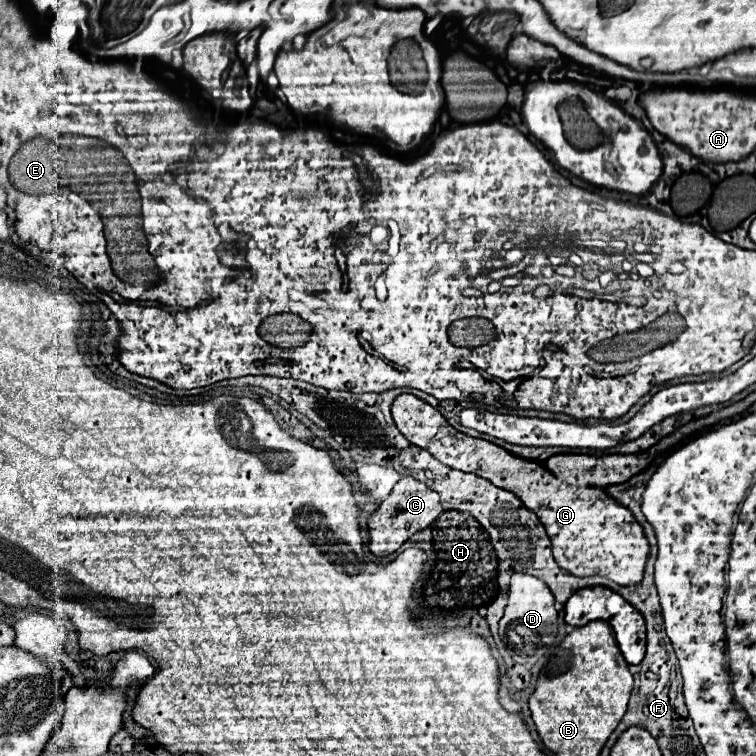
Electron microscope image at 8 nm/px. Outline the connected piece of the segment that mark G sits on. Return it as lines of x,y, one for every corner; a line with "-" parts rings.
413,394
397,396
391,414
399,432
411,444
427,450
445,466
477,474
517,494
529,510
535,512
537,508
537,516
551,538
553,556
563,570
573,576
605,576
621,586
639,584
649,554
649,542
633,514
625,506
615,504
603,488
569,486
539,462
517,458
489,440
471,438
455,430
437,408

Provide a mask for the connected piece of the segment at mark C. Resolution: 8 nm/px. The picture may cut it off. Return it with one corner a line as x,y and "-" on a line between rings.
403,476
395,484
393,492
379,504
379,508
369,518
369,534
371,534
369,550
375,556
393,554
415,532
425,530
427,526
431,526
439,518
441,512
443,512
443,508
441,508
441,502
439,502
437,492
433,492
427,484
423,484
419,480
413,480
413,476
411,478
409,476

